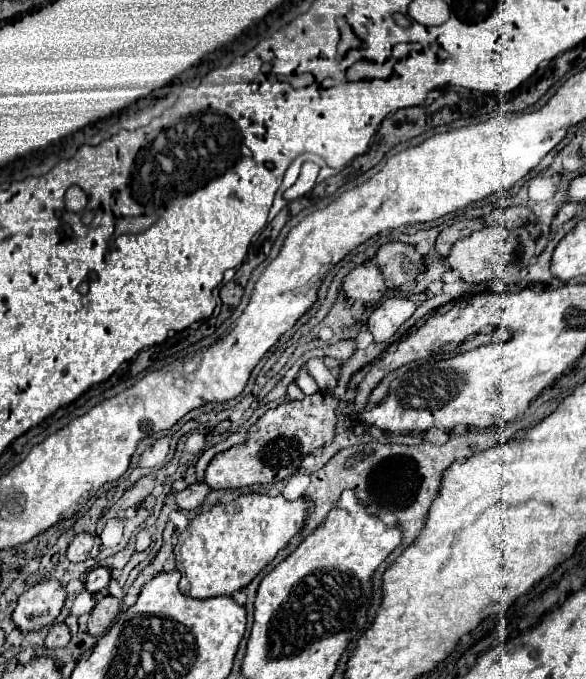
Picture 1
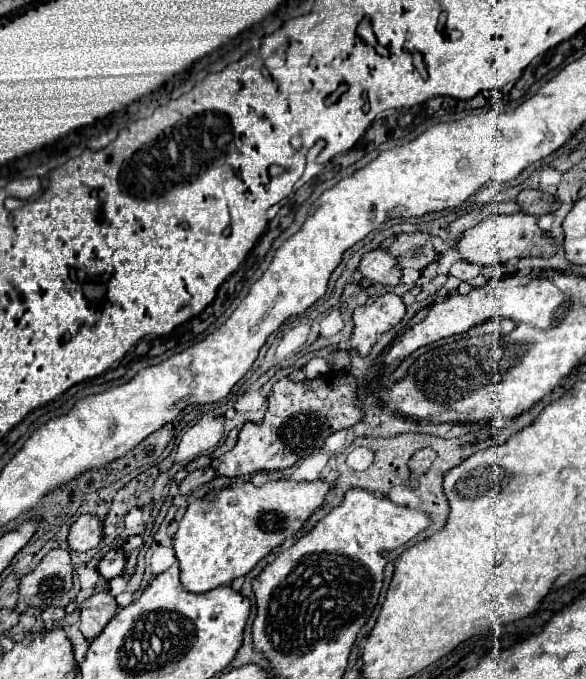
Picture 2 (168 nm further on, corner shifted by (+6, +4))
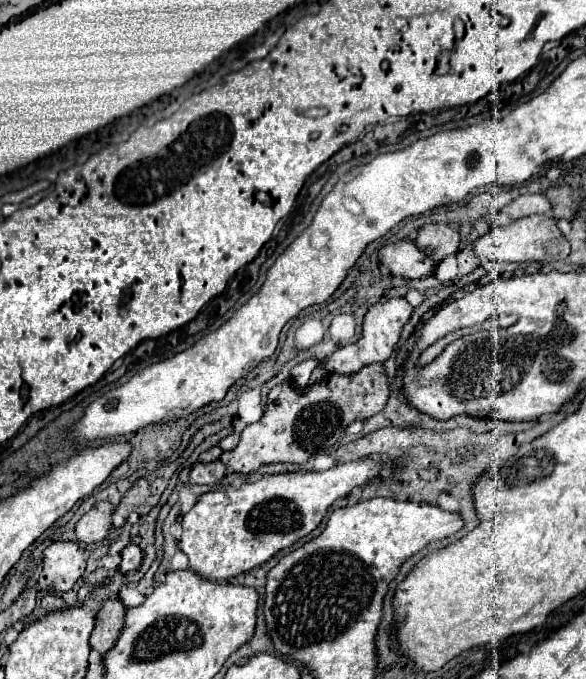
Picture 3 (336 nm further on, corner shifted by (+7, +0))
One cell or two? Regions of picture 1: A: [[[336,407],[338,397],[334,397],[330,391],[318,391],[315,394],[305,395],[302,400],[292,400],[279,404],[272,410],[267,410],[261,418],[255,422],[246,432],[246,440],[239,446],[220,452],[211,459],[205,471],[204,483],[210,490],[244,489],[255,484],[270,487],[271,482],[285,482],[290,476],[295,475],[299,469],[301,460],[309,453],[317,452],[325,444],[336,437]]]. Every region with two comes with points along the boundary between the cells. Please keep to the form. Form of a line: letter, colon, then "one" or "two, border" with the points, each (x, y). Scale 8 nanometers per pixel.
A: one

